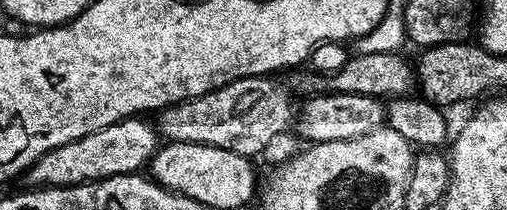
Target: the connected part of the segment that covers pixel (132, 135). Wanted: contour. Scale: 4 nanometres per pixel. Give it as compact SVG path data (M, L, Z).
M140 115L127 117L118 123L110 123L110 127L82 135L82 139L54 147L54 151L46 151L46 155L42 155L26 170L27 184L32 187L84 185L87 181L121 177L127 173L139 174L162 145L157 126L144 120L148 119Z

